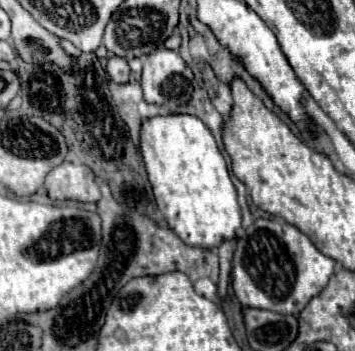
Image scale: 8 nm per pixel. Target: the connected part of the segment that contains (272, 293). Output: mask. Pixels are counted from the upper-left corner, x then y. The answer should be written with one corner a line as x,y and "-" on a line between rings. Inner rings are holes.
279,217
255,219
253,225
237,237
233,255
233,289
245,307
299,315
305,305
327,287
333,273
335,261
323,255
295,225

